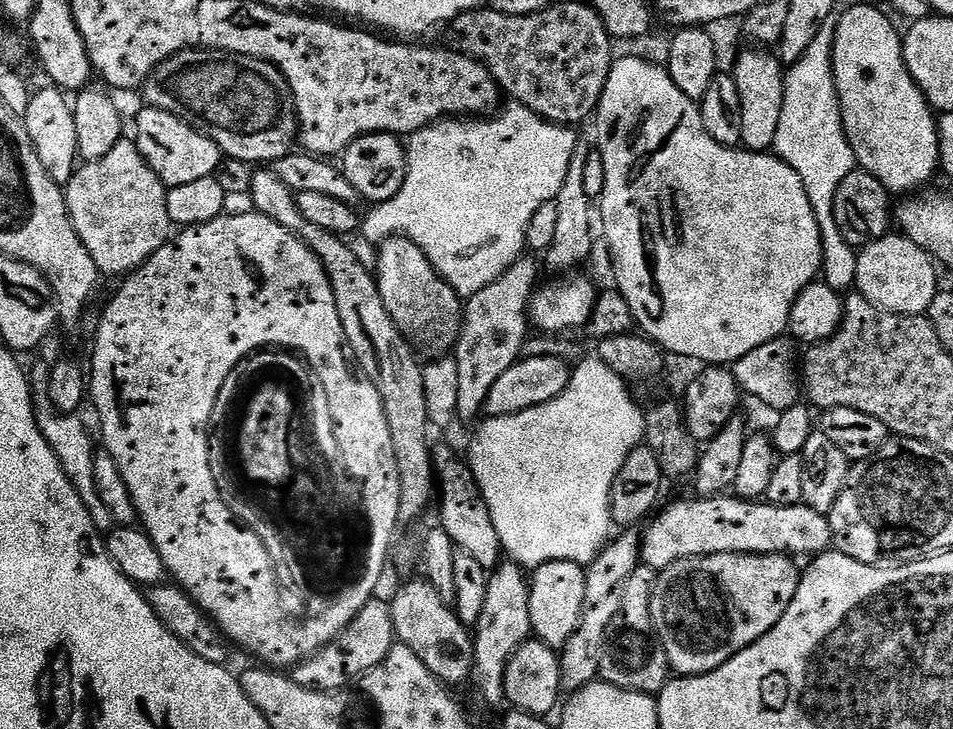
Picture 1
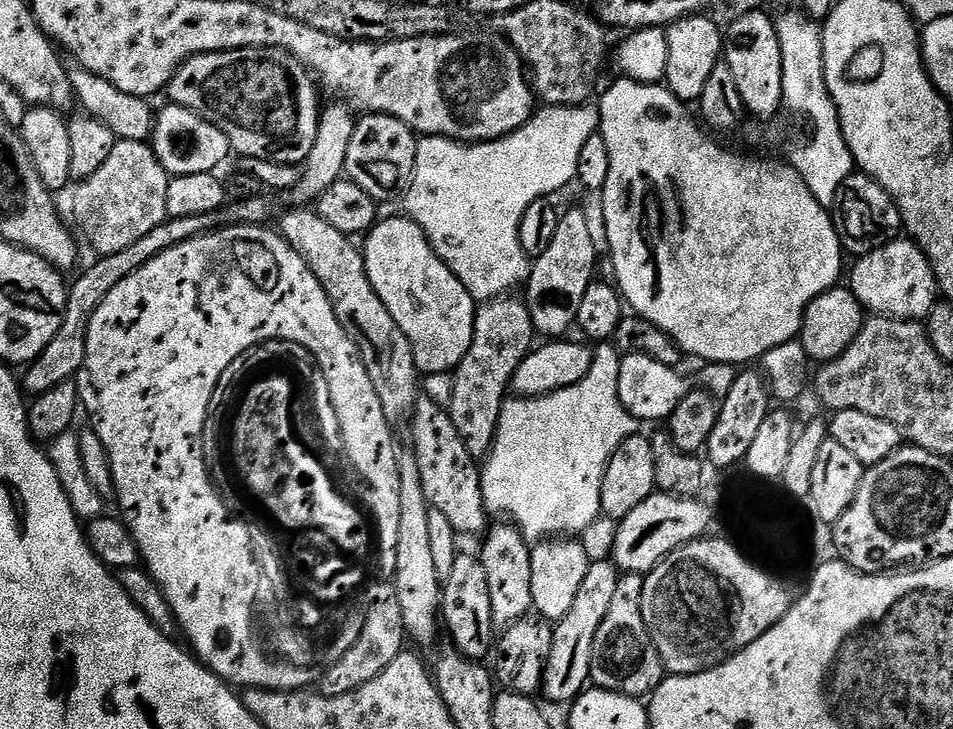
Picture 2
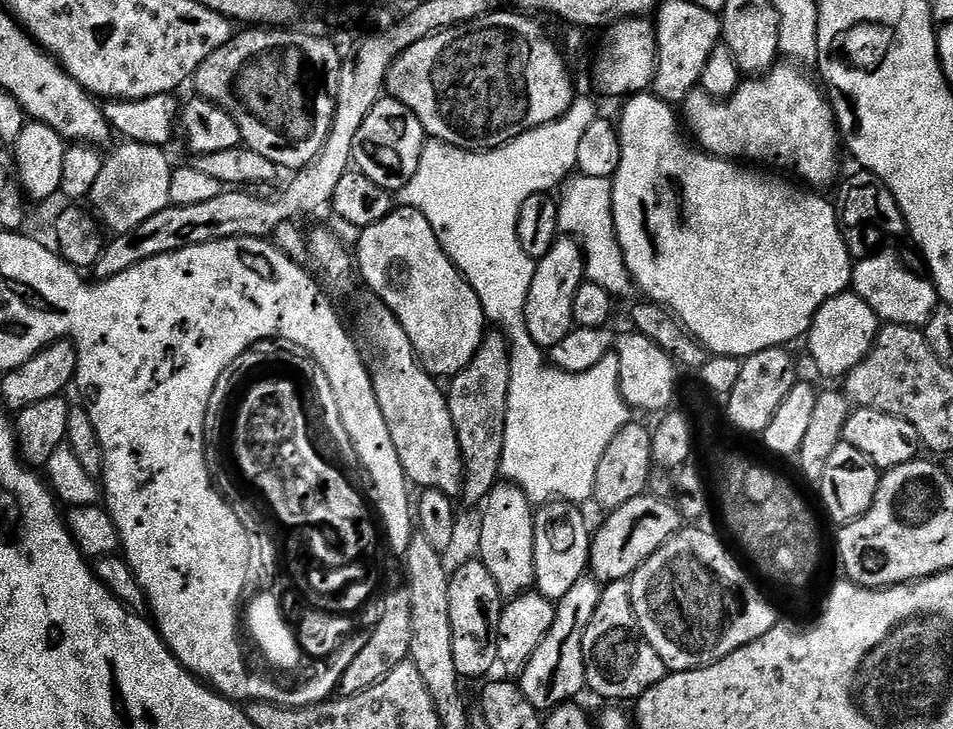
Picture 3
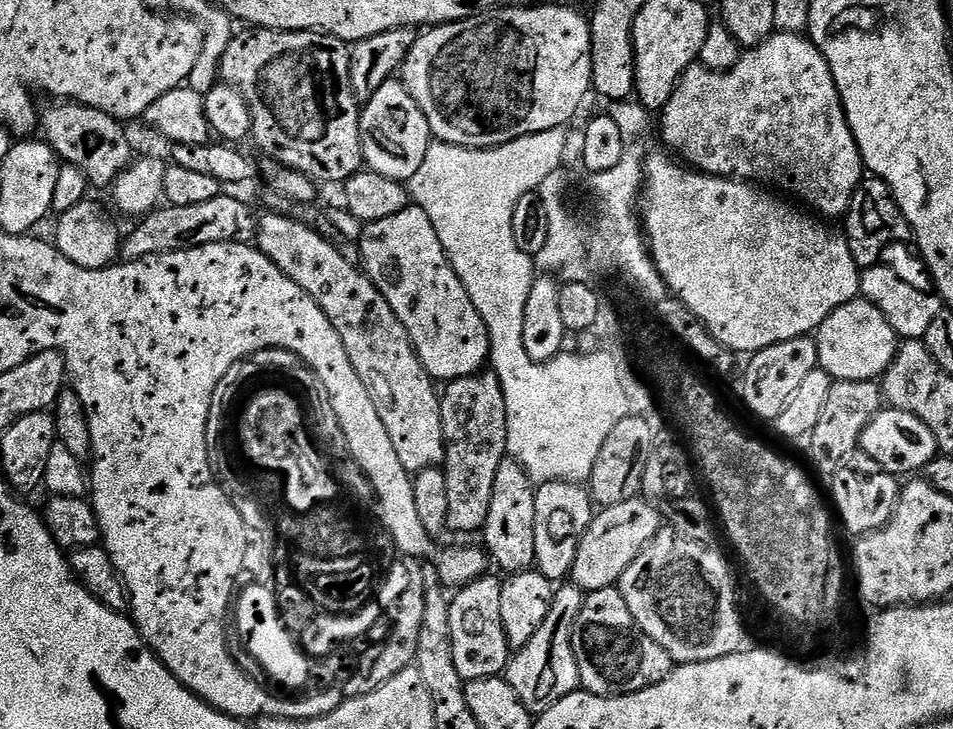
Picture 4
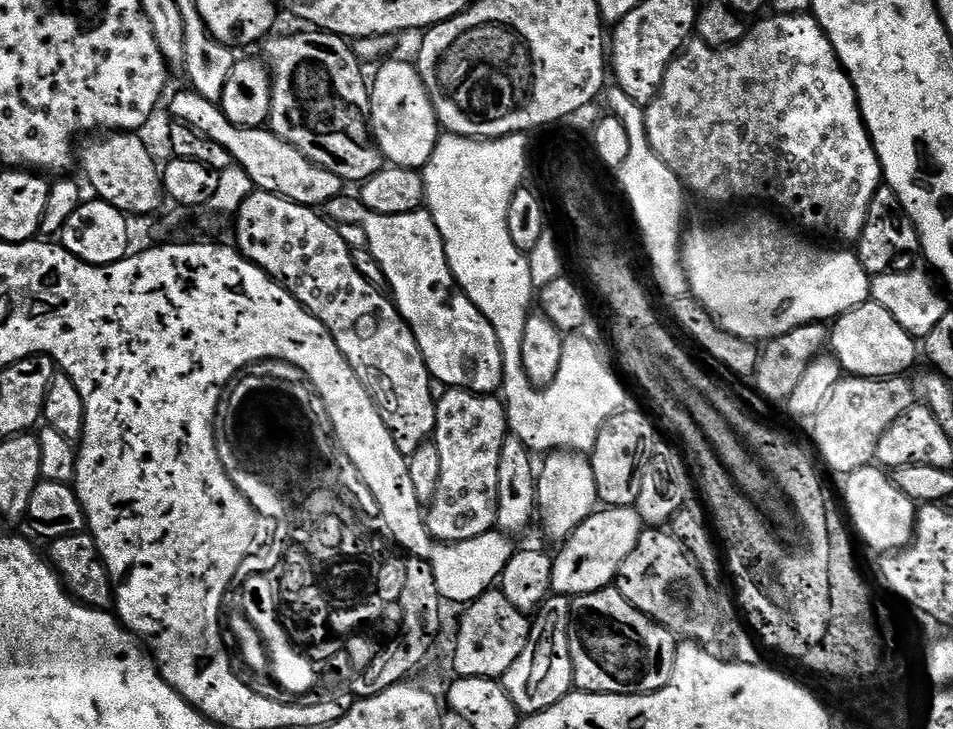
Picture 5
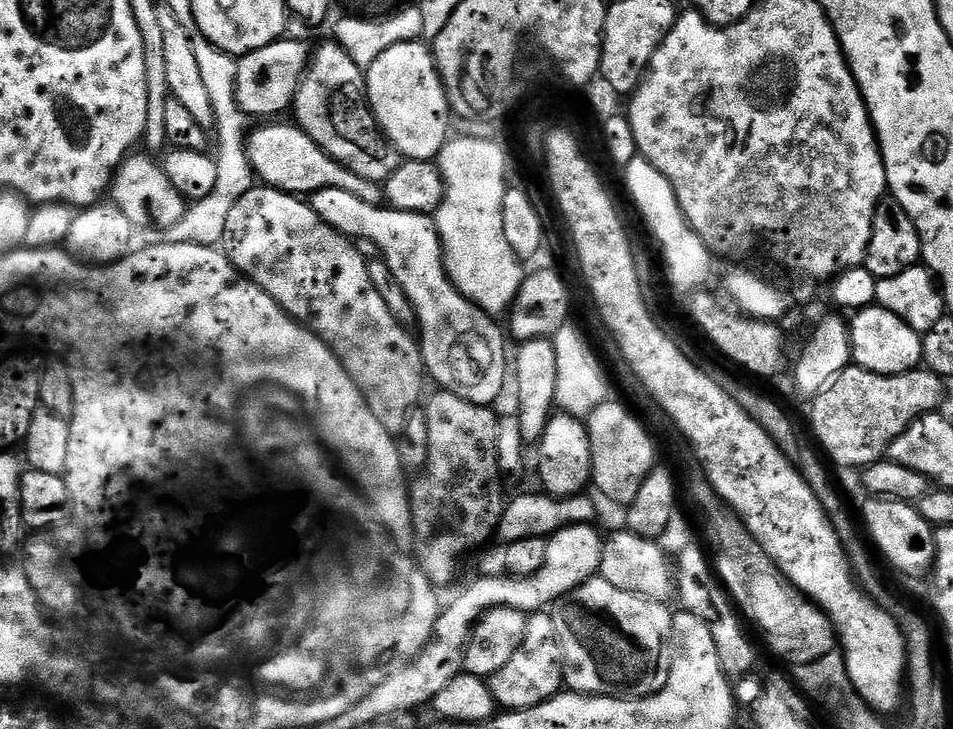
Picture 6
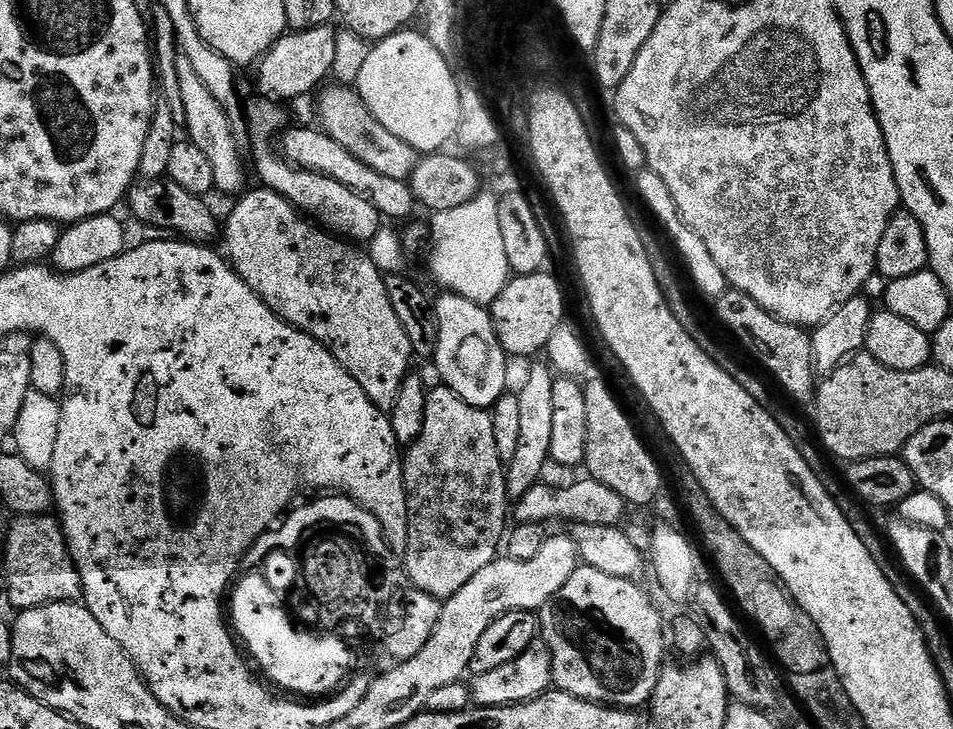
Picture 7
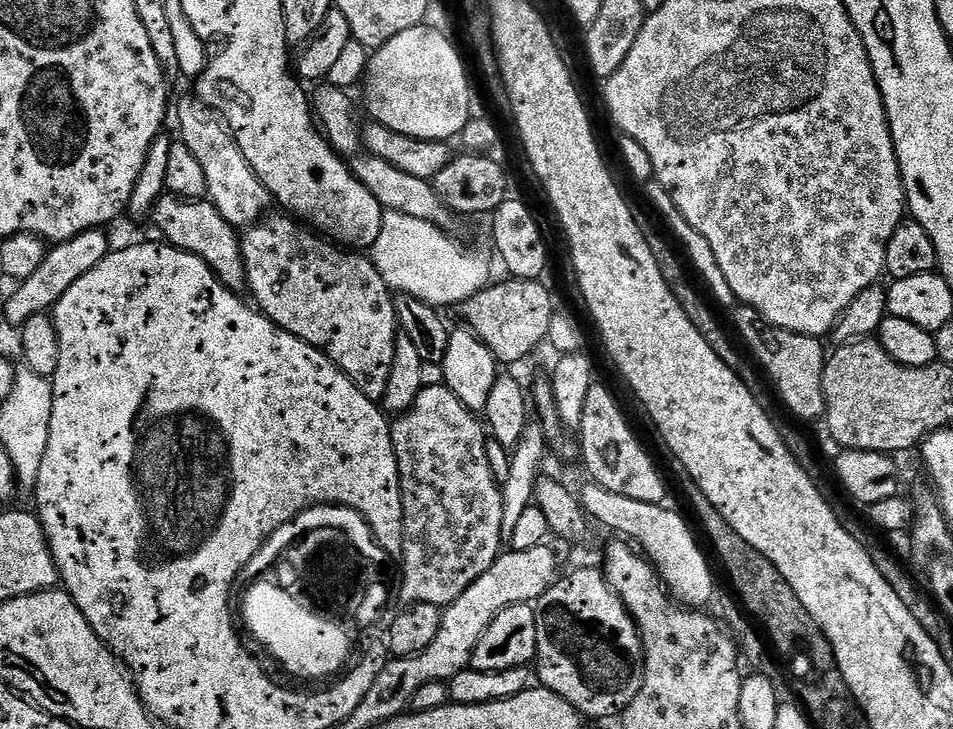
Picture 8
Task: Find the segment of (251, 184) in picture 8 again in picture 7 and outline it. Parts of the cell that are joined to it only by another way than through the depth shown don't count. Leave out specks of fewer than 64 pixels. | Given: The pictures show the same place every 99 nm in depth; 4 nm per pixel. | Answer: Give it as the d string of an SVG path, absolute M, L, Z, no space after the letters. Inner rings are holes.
M180 55L176 69L178 70L178 86L182 93L182 106L186 109L186 122L183 127L188 131L186 132L187 139L191 140L194 146L198 146L202 154L206 154L210 167L214 169L215 191L217 193L243 193L246 188L244 164L240 161L240 148L236 145L238 143L236 129L233 128L226 110L222 110L218 98L214 98L214 94L210 94L202 78L198 78L194 65L190 63L190 58Z

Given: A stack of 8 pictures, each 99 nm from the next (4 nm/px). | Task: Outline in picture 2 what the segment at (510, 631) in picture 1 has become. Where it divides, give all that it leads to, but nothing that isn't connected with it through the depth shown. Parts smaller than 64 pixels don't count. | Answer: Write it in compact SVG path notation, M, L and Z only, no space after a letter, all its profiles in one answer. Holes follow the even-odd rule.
M511 522L493 523L483 537L484 545L478 549L482 566L486 570L486 583L490 585L490 610L497 629L509 628L533 611L534 593L530 587L530 558L532 548L519 528Z

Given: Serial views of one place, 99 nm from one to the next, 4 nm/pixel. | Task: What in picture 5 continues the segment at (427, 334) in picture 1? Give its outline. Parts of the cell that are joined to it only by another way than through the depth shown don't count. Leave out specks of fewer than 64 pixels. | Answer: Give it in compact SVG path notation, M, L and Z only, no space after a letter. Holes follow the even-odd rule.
M341 194L335 196L326 205L326 212L333 221L341 220L344 226L359 226L366 234L367 249L381 266L382 274L390 291L391 299L400 312L400 317L410 326L418 346L422 350L422 358L428 367L428 373L434 379L441 379L449 388L465 388L468 392L492 394L503 385L502 350L498 346L498 334L494 334L494 326L470 302L470 298L456 285L452 271L446 258L444 240L438 234L432 240L432 264L423 264L424 252L419 248L420 236L412 229L412 216L387 216L370 212L355 195Z

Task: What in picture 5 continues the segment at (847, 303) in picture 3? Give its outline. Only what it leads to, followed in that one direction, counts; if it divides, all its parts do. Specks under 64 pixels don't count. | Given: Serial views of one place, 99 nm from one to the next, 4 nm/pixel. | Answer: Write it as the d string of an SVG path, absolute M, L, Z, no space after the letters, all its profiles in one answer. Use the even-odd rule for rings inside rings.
M869 302L850 310L846 314L836 317L830 328L830 352L840 363L841 369L850 376L865 376L866 378L878 378L885 380L887 376L904 376L912 368L916 356L918 360L918 344L909 332L902 330L898 322L894 322L894 314L878 306L875 302Z

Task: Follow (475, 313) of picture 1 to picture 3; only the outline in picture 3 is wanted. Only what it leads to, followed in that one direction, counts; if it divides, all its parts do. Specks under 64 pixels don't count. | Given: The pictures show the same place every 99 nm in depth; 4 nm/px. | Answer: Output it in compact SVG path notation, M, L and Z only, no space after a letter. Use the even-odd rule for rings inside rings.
M492 330L485 335L484 340L478 346L474 358L462 371L452 377L447 398L450 406L450 418L454 418L454 430L458 434L458 446L460 457L464 463L464 491L462 500L468 504L483 505L488 499L490 490L501 479L500 463L502 462L502 450L504 449L504 427L506 426L506 406L510 394L510 354L508 353L508 340L503 332Z

